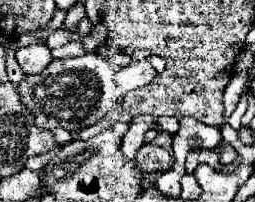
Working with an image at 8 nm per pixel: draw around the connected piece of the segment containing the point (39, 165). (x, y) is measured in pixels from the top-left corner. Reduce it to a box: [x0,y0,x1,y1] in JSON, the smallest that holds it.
[25,146,61,172]

